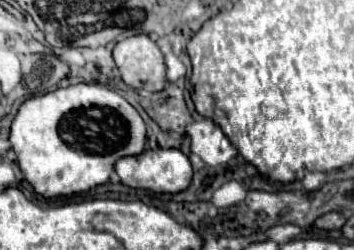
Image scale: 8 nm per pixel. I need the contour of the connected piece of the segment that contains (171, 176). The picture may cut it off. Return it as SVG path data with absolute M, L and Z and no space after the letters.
M149 149L135 157L123 157L115 163L115 171L125 185L135 189L149 189L155 193L181 193L189 187L193 177L189 157L179 149Z

